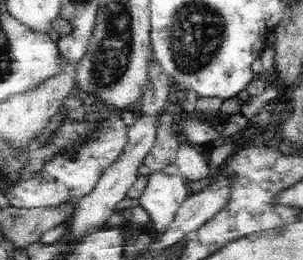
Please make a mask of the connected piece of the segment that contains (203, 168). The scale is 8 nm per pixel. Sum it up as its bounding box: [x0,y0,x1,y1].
[175,140,209,181]

